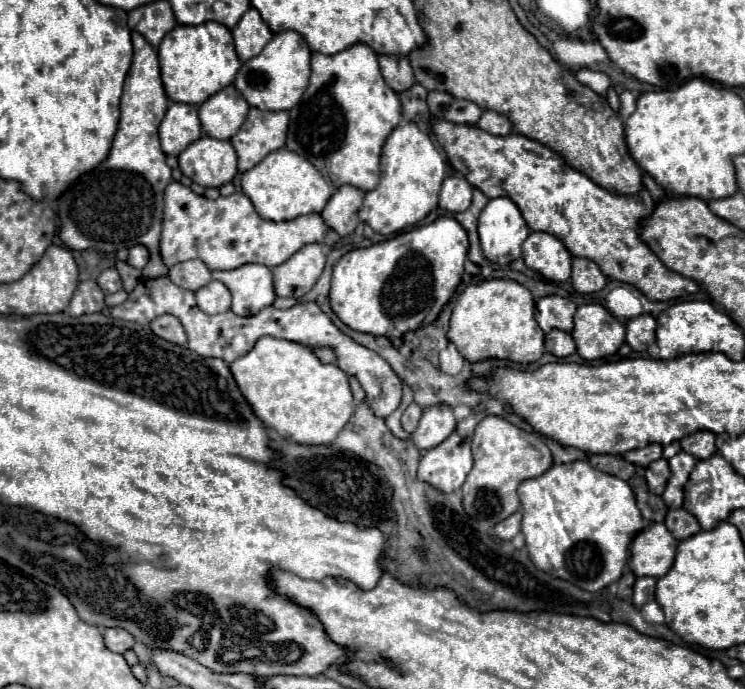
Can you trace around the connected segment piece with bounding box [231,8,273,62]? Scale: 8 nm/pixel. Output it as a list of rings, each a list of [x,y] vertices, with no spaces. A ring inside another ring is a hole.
[[[249,8],[243,18],[237,22],[237,26],[231,30],[235,40],[235,50],[241,62],[257,56],[265,44],[273,38],[269,26],[261,20],[255,8]]]

